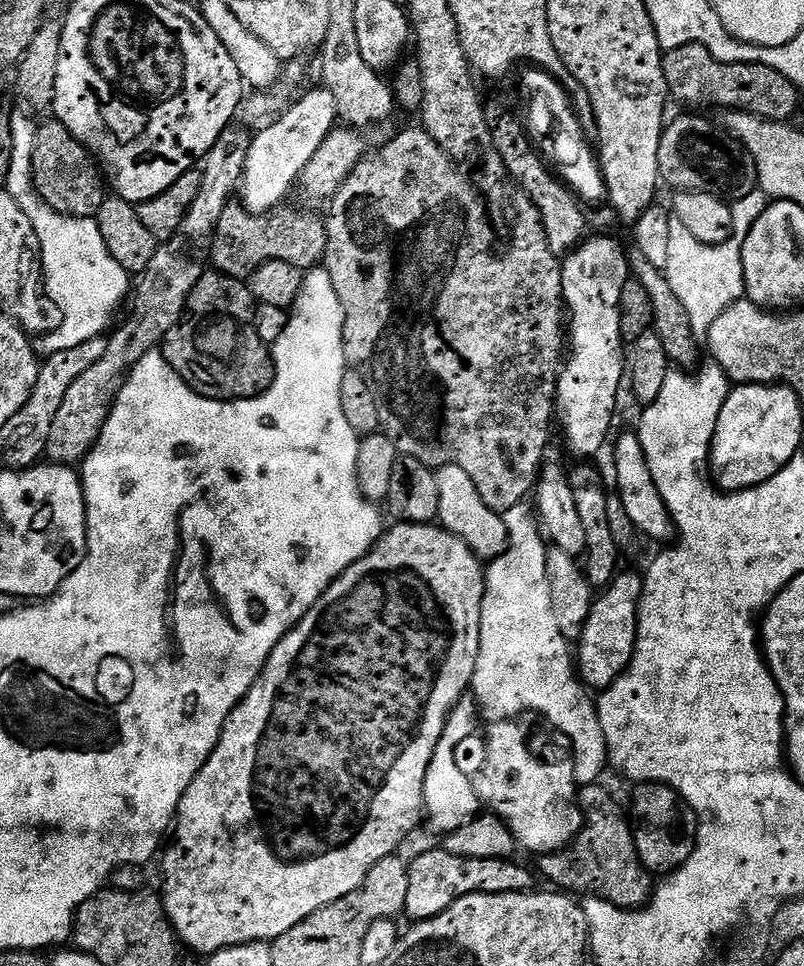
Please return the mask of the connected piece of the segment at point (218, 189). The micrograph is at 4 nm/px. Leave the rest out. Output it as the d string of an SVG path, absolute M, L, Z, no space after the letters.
M229 126L220 135L218 142L210 146L202 161L198 194L178 230L157 247L154 258L150 258L150 266L146 266L146 270L137 279L140 280L137 284L135 281L134 295L131 297L132 309L129 310L124 325L107 337L106 354L84 374L79 375L67 391L66 398L55 415L49 441L46 442L44 456L51 463L76 466L89 456L93 446L100 440L102 430L112 413L112 405L116 403L132 365L137 364L147 352L163 345L165 334L174 330L176 323L183 318L194 286L198 286L200 279L206 275L212 241L220 227L222 214L241 185L253 137L253 133L243 127Z

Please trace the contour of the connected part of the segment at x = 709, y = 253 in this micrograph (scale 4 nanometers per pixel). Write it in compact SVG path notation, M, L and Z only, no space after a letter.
M762 191L746 194L746 198L735 201L732 216L736 226L732 236L721 244L703 244L682 226L675 218L670 222L670 243L666 266L662 269L664 277L670 282L670 290L678 294L678 302L686 306L686 314L690 314L692 334L697 338L707 337L710 326L718 322L718 318L732 304L745 299L744 267L742 266L742 246L752 228L753 222L768 209L770 197Z

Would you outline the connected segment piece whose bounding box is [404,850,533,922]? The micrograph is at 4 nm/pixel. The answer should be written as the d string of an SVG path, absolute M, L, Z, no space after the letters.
M443 850L424 852L416 861L408 864L410 886L406 890L404 912L409 921L429 920L442 914L454 901L475 892L502 894L503 892L526 892L533 887L532 876L515 859L462 858Z

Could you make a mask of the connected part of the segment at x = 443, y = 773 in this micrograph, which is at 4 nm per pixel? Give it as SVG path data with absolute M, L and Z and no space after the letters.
M465 698L459 700L455 708L448 715L446 726L442 730L442 738L434 750L434 758L426 770L426 782L424 783L424 806L427 819L432 819L434 827L440 834L447 834L458 830L473 816L481 811L482 805L476 796L474 780L471 775L460 769L456 761L456 751L460 744L464 744L476 732L476 716L478 720L478 705L475 699Z

